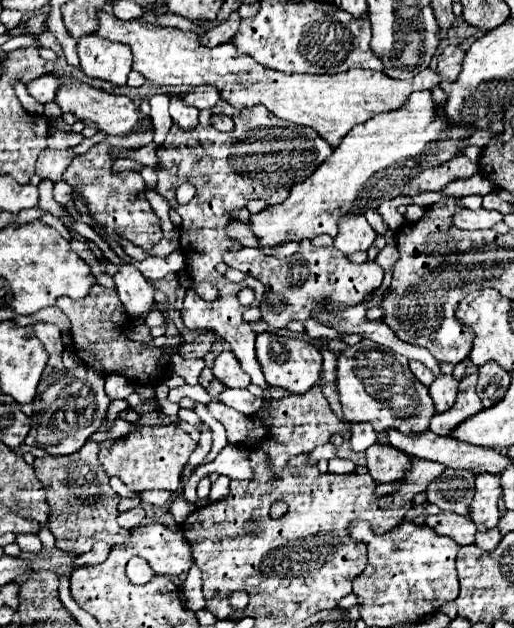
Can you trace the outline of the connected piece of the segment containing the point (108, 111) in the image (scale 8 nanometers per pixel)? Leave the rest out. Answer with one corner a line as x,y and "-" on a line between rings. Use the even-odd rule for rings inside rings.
65,79
61,89
57,91
55,103
61,105
63,113
65,111
73,111
77,119
81,121
93,121
95,125
99,125
99,131
107,133
107,135
129,135
133,131
137,131
139,127
151,127
151,117
145,117
143,113
139,113
133,105
133,101
127,95
113,95
113,93
105,93
101,89
89,87
79,83
77,79

